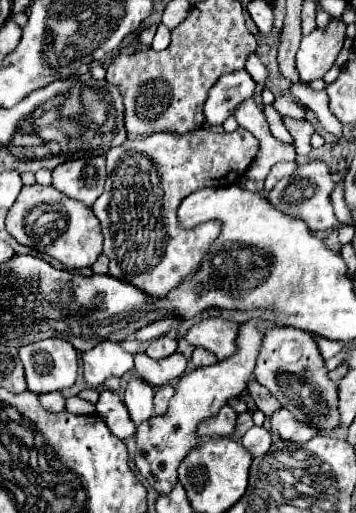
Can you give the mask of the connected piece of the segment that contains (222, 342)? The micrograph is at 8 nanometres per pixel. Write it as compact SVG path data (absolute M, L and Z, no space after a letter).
M209 318L195 326L191 326L185 332L185 340L191 346L205 348L213 352L219 360L231 356L235 352L235 336L237 336L239 324L227 322L223 318Z

